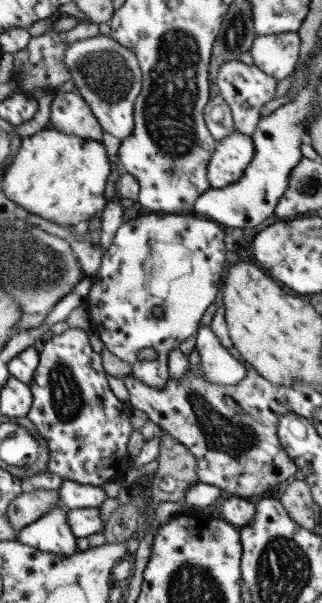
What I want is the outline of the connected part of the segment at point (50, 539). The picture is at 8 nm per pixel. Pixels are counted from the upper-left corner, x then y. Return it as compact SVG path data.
M59 504L51 506L39 519L16 533L17 540L39 551L62 556L75 553L76 536L67 523L66 508Z

